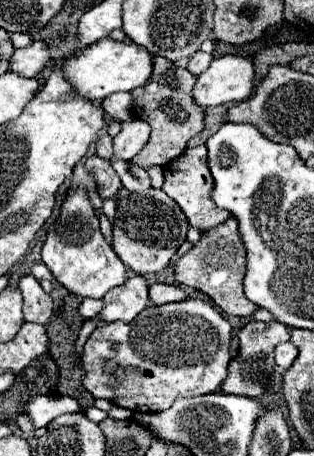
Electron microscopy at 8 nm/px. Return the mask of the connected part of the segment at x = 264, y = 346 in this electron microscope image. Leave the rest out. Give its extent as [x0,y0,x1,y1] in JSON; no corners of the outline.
[222,321,290,397]

